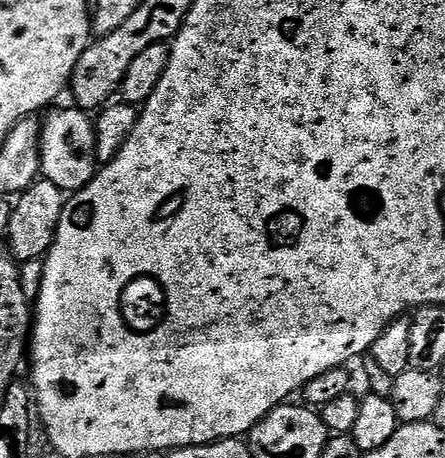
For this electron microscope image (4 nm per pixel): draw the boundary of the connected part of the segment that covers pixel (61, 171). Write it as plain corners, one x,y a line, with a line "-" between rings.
78,107
70,108
52,108
46,114
48,117
42,118
37,142
42,180
53,183
67,195
88,185
97,172
94,120
84,110

